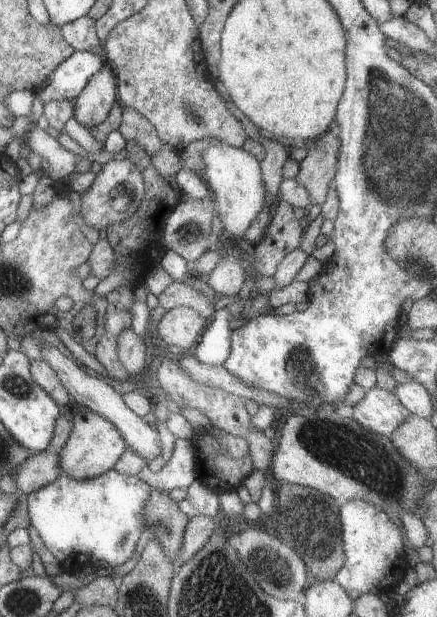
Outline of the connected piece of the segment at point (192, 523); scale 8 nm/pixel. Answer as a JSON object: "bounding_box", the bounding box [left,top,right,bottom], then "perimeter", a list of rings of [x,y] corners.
{"bounding_box":[174,515,216,567],"perimeter":[[[197,515],[190,517],[184,532],[184,543],[174,566],[179,567],[185,561],[196,555],[215,534],[216,520],[207,515]]]}

